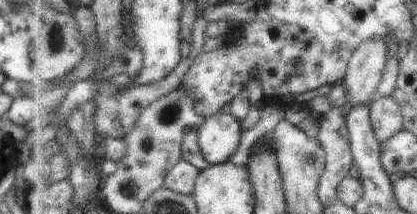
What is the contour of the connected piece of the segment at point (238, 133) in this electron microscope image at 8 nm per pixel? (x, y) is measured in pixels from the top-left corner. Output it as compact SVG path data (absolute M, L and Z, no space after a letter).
M223 111L207 118L200 131L200 144L203 155L212 165L224 164L239 151L243 137L241 120Z

